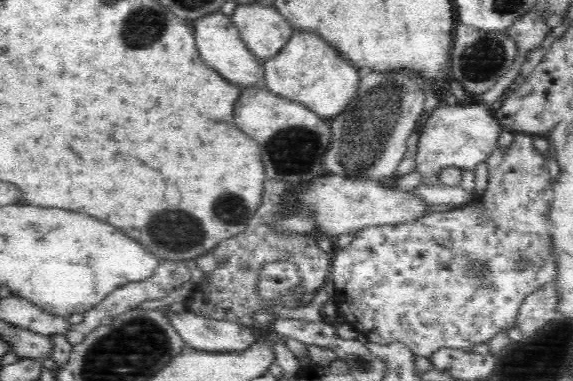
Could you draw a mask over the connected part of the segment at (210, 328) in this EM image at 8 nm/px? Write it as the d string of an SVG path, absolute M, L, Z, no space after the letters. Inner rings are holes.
M186 310L168 311L171 324L186 349L207 353L243 353L257 343L252 328L224 318L193 315Z

